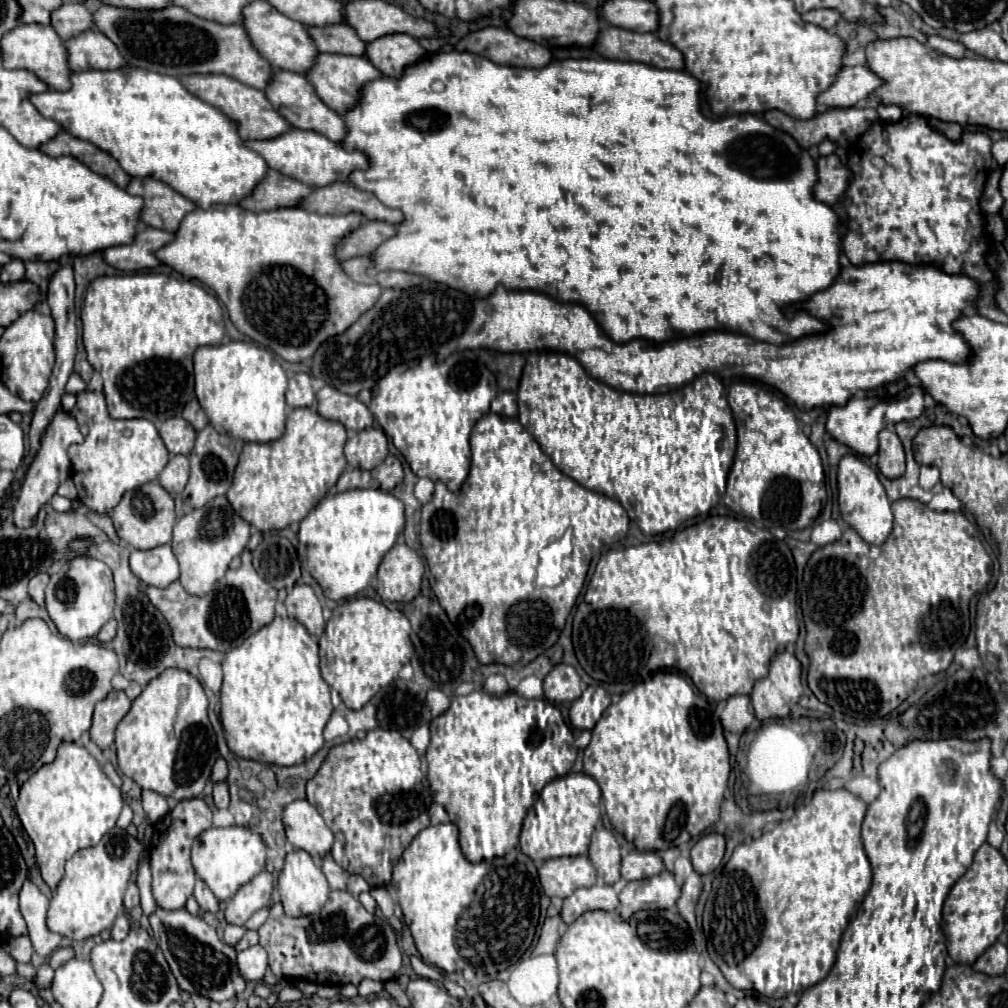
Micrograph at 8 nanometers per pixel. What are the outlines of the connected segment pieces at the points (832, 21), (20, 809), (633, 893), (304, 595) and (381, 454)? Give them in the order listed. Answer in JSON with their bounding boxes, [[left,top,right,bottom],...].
[[802,9,840,29],[16,743,122,889],[620,871,682,919],[284,585,326,637],[344,427,388,469]]

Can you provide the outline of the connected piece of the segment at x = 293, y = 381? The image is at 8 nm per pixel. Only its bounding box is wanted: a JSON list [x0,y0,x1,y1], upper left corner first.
[286,373,316,407]

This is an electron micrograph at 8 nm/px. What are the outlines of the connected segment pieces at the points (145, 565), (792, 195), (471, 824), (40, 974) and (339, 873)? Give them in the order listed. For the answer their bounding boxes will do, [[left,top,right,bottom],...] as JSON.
[[130,545,180,589],[340,51,840,345],[426,689,576,861],[36,965,54,985],[320,853,348,889]]

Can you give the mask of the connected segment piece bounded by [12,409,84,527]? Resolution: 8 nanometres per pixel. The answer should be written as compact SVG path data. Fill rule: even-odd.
M58 409L58 413L54 415L44 439L42 439L42 447L34 459L34 463L30 465L30 471L22 483L20 489L20 499L14 503L12 509L12 521L16 527L28 527L32 525L32 521L36 519L38 511L52 499L52 495L56 493L56 489L60 487L60 483L64 482L70 477L71 462L68 455L68 447L72 443L80 443L84 441L82 433L78 431L76 421L70 417L70 413L64 413L62 409Z

